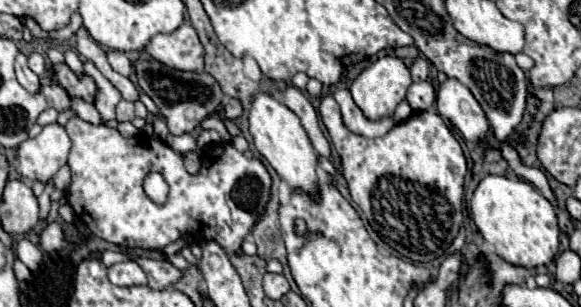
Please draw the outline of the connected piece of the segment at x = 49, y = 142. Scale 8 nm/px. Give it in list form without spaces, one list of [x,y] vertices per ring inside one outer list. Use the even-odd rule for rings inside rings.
[[[48,124],[36,138],[18,146],[18,174],[26,180],[48,182],[60,166],[66,164],[70,152],[70,136],[60,124]]]

